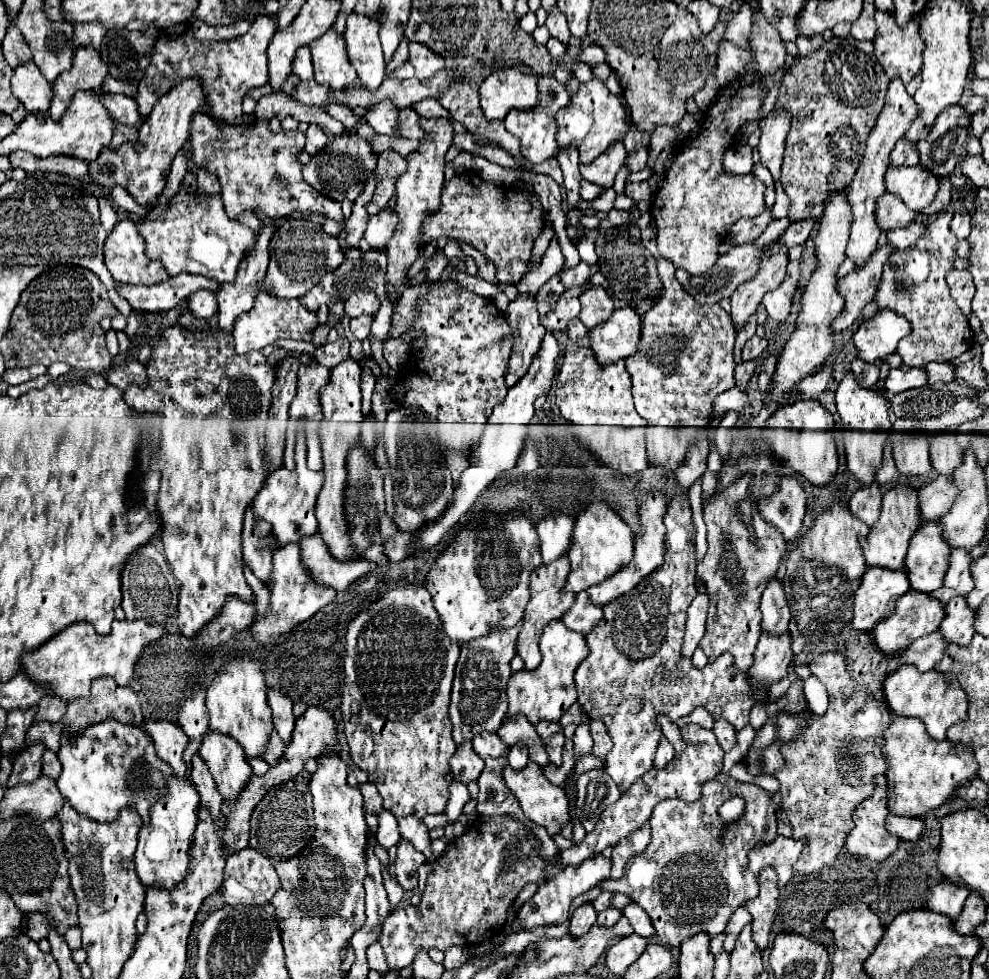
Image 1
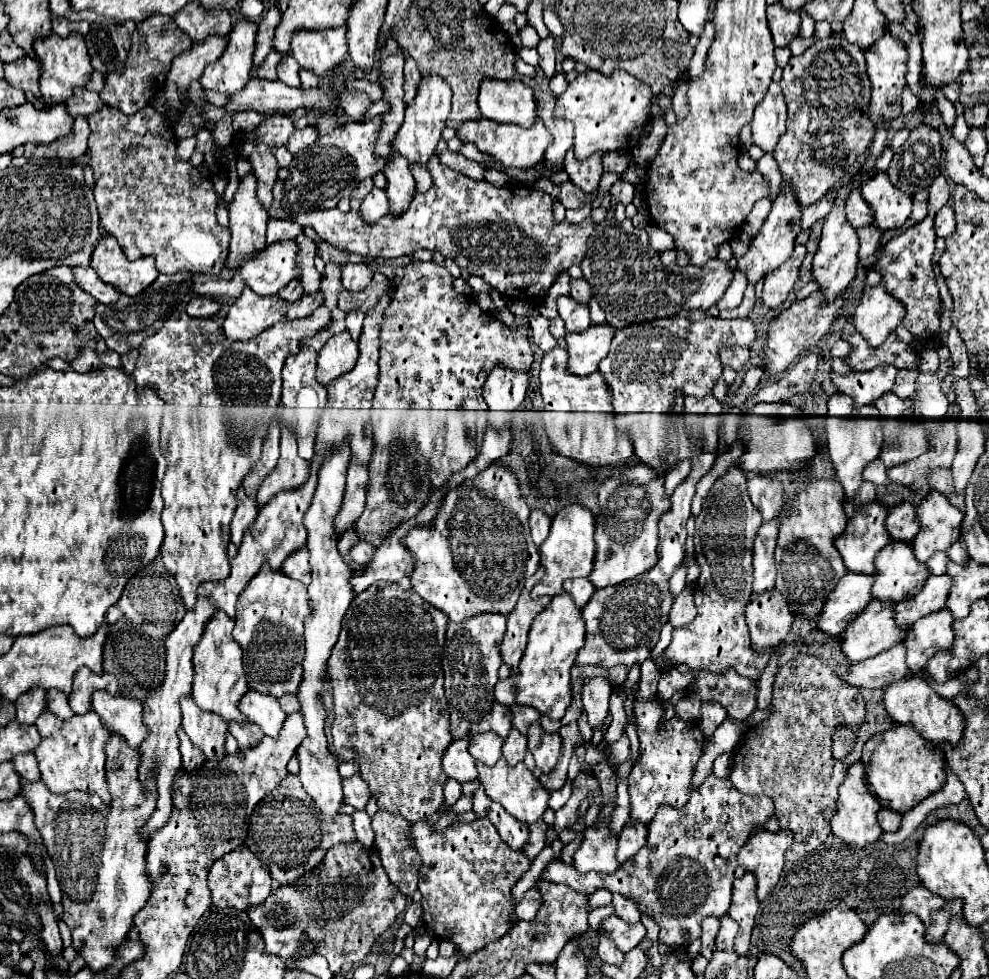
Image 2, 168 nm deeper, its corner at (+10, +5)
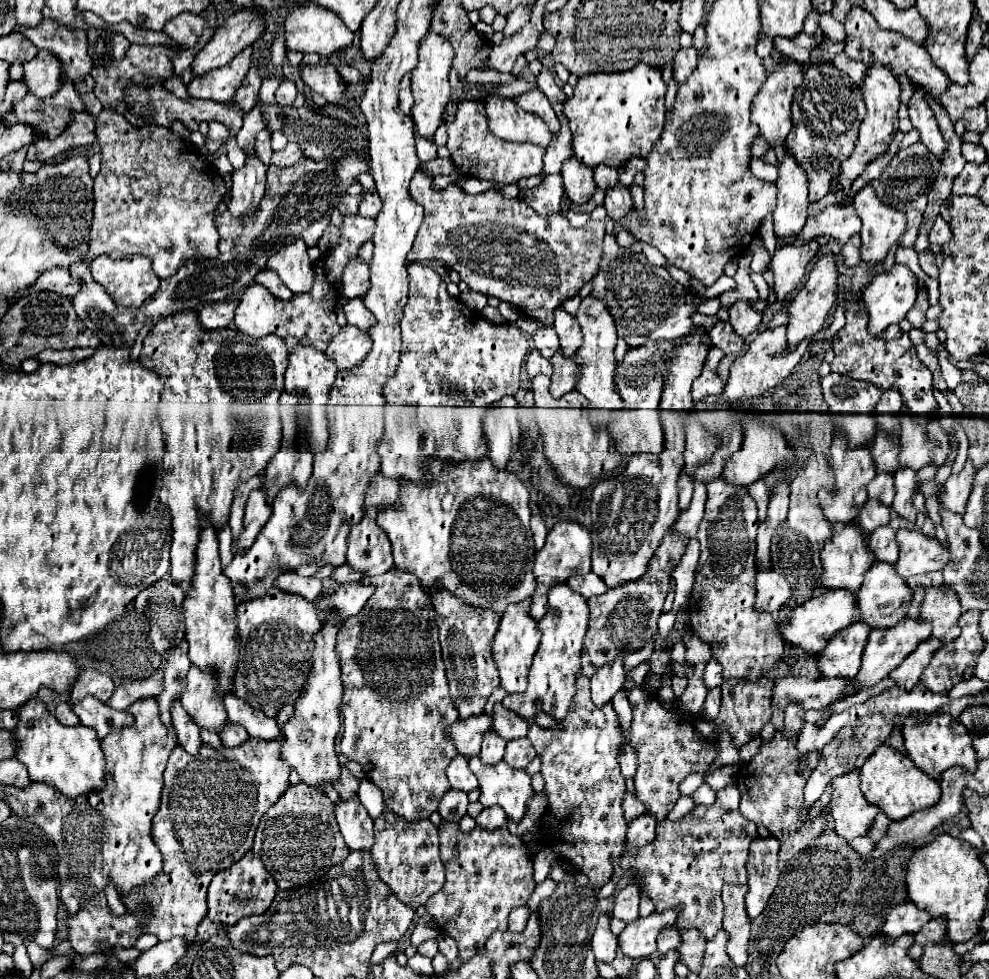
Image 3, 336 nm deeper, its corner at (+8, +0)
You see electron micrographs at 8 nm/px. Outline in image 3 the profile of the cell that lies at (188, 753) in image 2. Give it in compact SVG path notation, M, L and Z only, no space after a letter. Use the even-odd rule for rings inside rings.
M175 701L175 707L171 707L171 723L177 733L179 745L187 749L187 753L197 753L201 747L201 737L199 737L199 725L191 721L187 711L183 709L181 701Z

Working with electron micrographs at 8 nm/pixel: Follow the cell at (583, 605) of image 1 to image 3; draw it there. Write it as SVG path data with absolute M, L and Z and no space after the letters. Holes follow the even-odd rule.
M593 571L587 573L587 575L575 575L575 577L571 577L571 579L567 581L567 585L569 585L573 591L581 593L585 599L595 597L595 595L601 595L601 593L607 591L607 585L603 583L603 579L599 579L599 575L595 575Z

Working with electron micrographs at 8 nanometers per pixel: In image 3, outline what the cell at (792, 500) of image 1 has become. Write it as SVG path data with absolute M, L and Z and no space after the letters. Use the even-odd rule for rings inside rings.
M759 479L755 481L753 485L749 485L749 495L755 499L757 503L757 513L759 513L759 519L763 521L765 515L767 515L767 503L769 503L769 489L765 487L765 483Z

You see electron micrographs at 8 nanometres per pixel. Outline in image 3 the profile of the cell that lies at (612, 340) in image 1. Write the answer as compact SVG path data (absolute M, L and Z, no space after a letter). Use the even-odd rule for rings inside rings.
M561 351L555 357L551 357L551 365L553 365L553 377L549 391L555 399L559 399L561 395L573 391L577 383L579 365L575 363L575 357L563 357Z

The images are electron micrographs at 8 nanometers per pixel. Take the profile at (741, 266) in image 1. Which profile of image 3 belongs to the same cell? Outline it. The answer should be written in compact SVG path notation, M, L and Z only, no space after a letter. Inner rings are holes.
M613 235L605 237L601 271L593 279L593 293L603 299L615 317L617 333L627 347L643 347L651 341L673 341L685 337L693 329L691 315L695 313L697 299L683 285L679 285L665 269L655 269L647 263L645 255L633 255L629 249L621 249Z

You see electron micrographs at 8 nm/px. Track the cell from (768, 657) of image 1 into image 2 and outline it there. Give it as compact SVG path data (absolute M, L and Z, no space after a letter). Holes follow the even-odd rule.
M773 588L769 592L751 596L745 606L745 618L751 630L751 646L757 652L775 652L791 630L793 614L785 606L785 598Z

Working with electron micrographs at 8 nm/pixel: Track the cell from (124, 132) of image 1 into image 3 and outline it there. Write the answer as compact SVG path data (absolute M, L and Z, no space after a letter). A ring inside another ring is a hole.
M103 109L97 117L97 139L99 139L99 145L101 145L101 171L99 175L95 177L95 191L93 191L93 225L91 225L91 233L89 233L89 249L87 253L83 255L83 261L91 261L99 255L109 255L113 259L119 259L119 257L127 257L127 255L145 255L145 257L151 257L153 261L153 271L157 273L159 279L165 279L165 277L171 277L177 273L177 269L181 267L181 263L191 256L197 257L217 257L219 251L217 251L217 243L219 243L219 233L217 233L217 227L215 227L215 221L213 221L213 215L215 215L215 209L217 205L221 203L223 195L225 195L225 187L223 187L223 177L219 175L219 171L215 169L213 163L209 163L203 155L199 155L197 147L185 139L185 137L179 137L175 135L171 129L167 127L155 127L155 125L149 125L149 127L135 127L131 125L123 115L119 115L117 111L111 111L111 109Z

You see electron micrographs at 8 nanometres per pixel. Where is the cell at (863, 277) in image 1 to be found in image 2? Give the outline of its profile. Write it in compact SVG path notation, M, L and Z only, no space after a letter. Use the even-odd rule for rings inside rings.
M817 290L809 298L793 302L787 310L783 310L769 326L769 340L767 340L767 346L765 346L765 356L767 356L765 368L771 374L785 372L789 368L789 364L799 354L813 348L829 332L829 326L833 324L841 306L843 306L843 294L839 294L839 298L835 302L829 302L829 300L825 300L825 292Z

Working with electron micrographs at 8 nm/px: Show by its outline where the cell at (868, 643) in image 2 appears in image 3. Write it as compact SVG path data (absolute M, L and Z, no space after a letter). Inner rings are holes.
M853 623L837 635L833 635L827 647L817 655L817 667L821 677L847 677L853 679L859 673L861 653L867 645L869 627L863 623Z

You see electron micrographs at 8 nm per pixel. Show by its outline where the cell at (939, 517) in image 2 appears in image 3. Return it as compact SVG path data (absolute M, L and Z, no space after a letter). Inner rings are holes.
M899 529L899 559L895 563L897 575L903 579L919 573L941 571L949 563L949 549L937 539L927 539L923 533Z

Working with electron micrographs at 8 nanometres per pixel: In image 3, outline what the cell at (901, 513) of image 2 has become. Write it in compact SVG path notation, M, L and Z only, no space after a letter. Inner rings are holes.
M889 525L871 531L871 535L867 537L867 547L871 547L871 553L877 561L885 561L891 565L897 563L899 547L895 543L895 531Z

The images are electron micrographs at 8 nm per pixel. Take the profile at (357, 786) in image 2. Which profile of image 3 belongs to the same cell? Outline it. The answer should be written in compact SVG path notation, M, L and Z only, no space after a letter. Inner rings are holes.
M341 767L341 777L339 777L339 783L333 785L337 789L337 793L341 795L341 799L351 799L355 797L357 793L357 787L359 787L359 781L345 769Z

